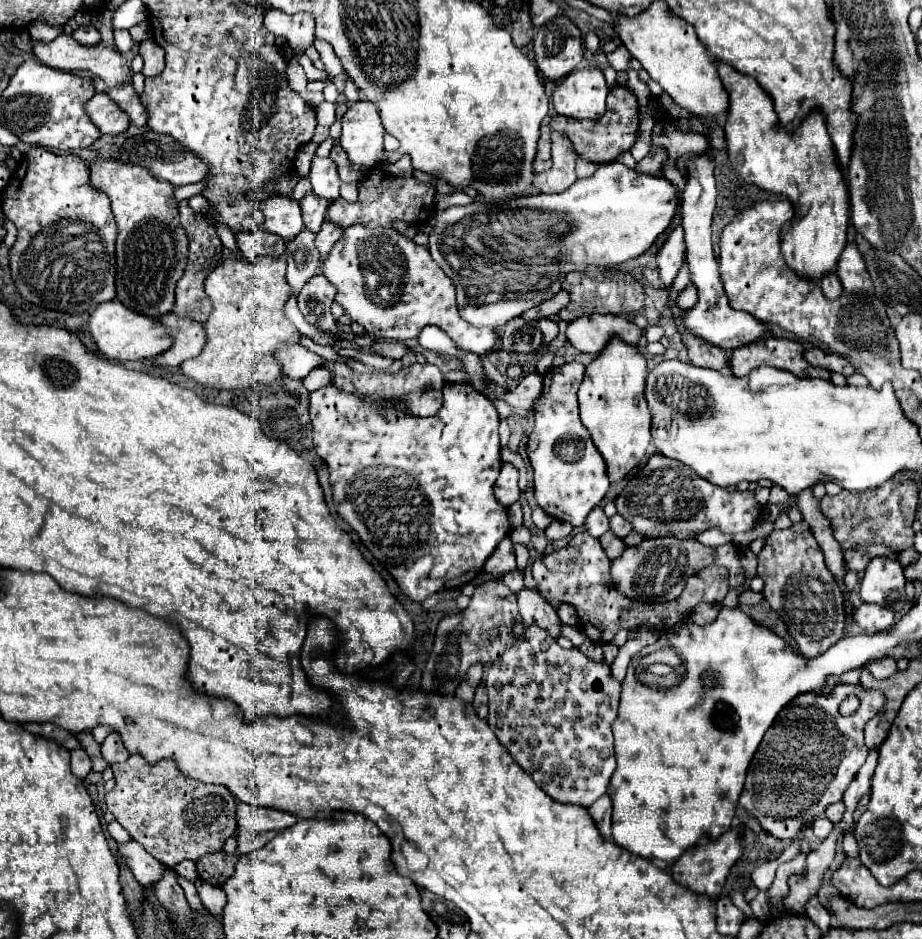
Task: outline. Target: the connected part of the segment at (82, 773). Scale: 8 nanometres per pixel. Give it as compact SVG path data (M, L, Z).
M71 750L71 772L77 778L85 778L91 772L91 760L87 758L85 750Z

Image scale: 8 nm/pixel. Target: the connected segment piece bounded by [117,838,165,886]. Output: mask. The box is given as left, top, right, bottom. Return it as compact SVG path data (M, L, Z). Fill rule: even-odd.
M127 840L117 844L119 846L119 856L125 860L127 868L133 872L133 876L137 878L139 884L147 886L153 884L155 878L159 878L159 874L163 874L163 864L159 864L143 846L139 846L137 840Z

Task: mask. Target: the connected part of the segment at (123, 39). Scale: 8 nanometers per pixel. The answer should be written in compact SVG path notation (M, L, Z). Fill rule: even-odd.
M121 30L121 32L115 32L115 46L119 52L129 52L133 48L133 40L129 36L127 30Z

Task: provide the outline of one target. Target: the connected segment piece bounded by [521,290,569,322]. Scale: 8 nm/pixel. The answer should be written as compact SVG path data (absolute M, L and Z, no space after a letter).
M561 290L561 292L557 292L551 300L543 302L543 304L527 310L527 312L523 312L521 318L529 322L529 320L541 320L541 318L547 318L547 316L553 316L553 314L557 314L567 302L569 302L569 294L567 294L565 290Z

